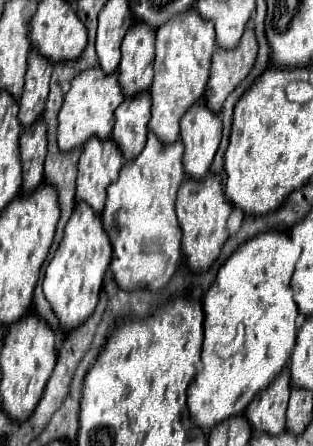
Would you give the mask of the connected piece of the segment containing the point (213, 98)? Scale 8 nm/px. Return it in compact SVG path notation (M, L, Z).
M249 27L235 49L217 49L211 59L211 75L205 101L211 111L219 113L227 95L247 77L257 57L257 37Z

